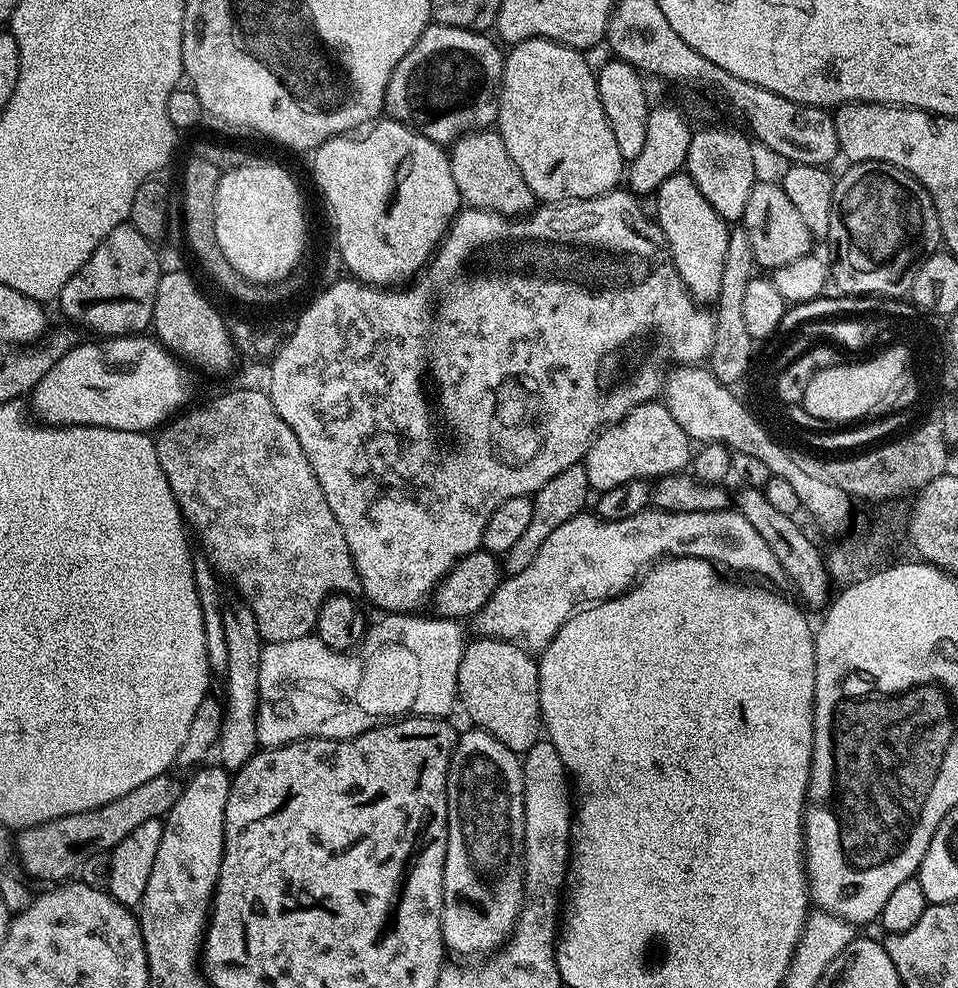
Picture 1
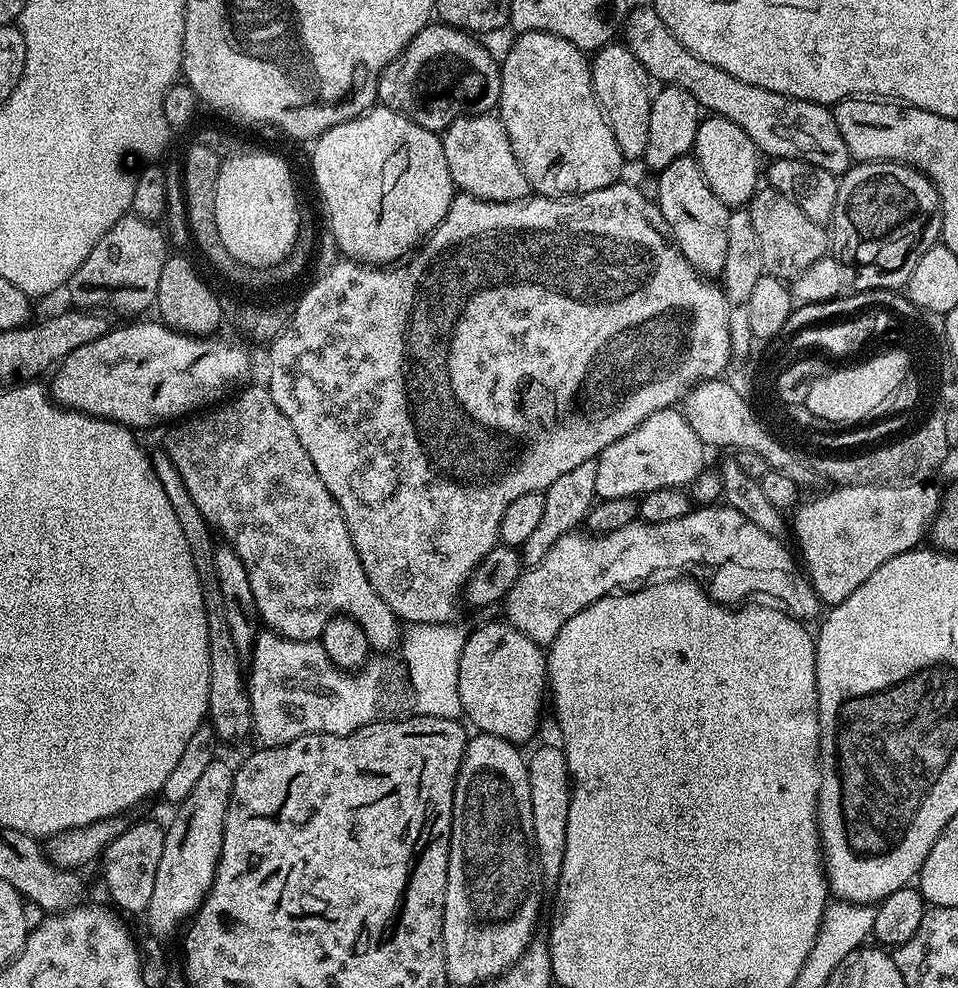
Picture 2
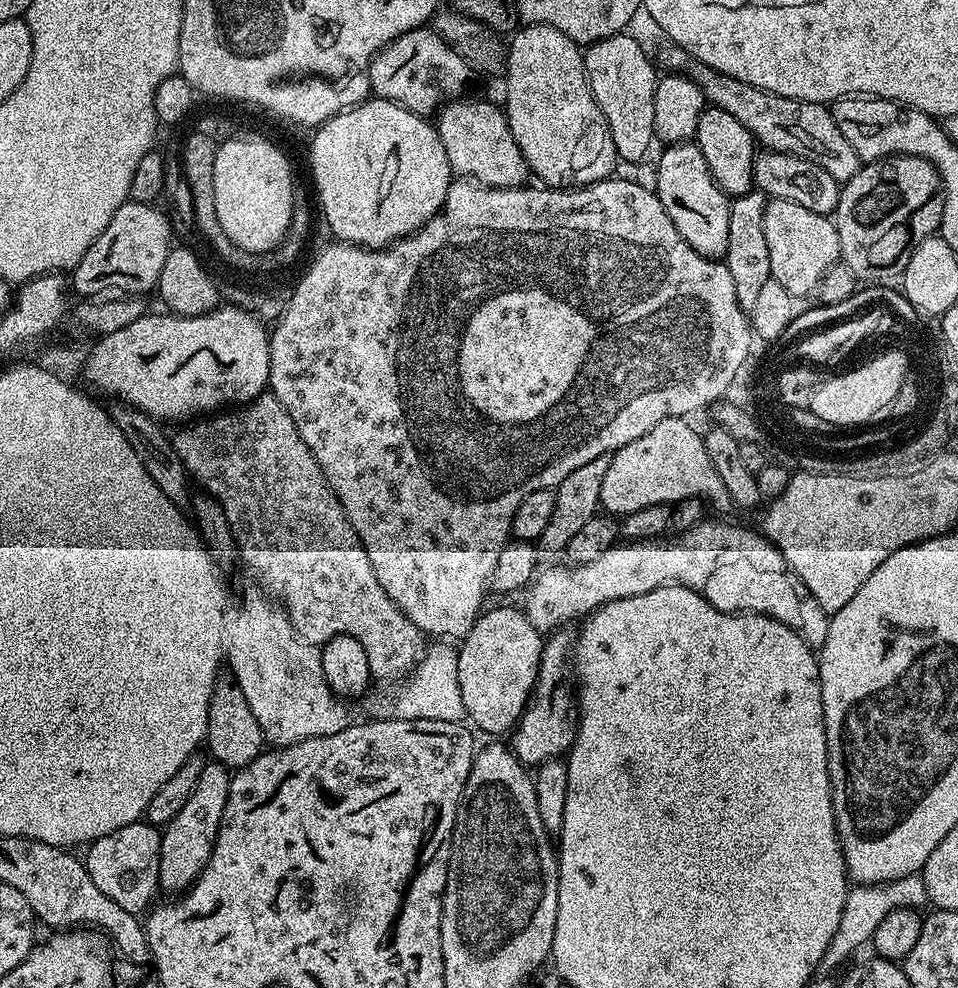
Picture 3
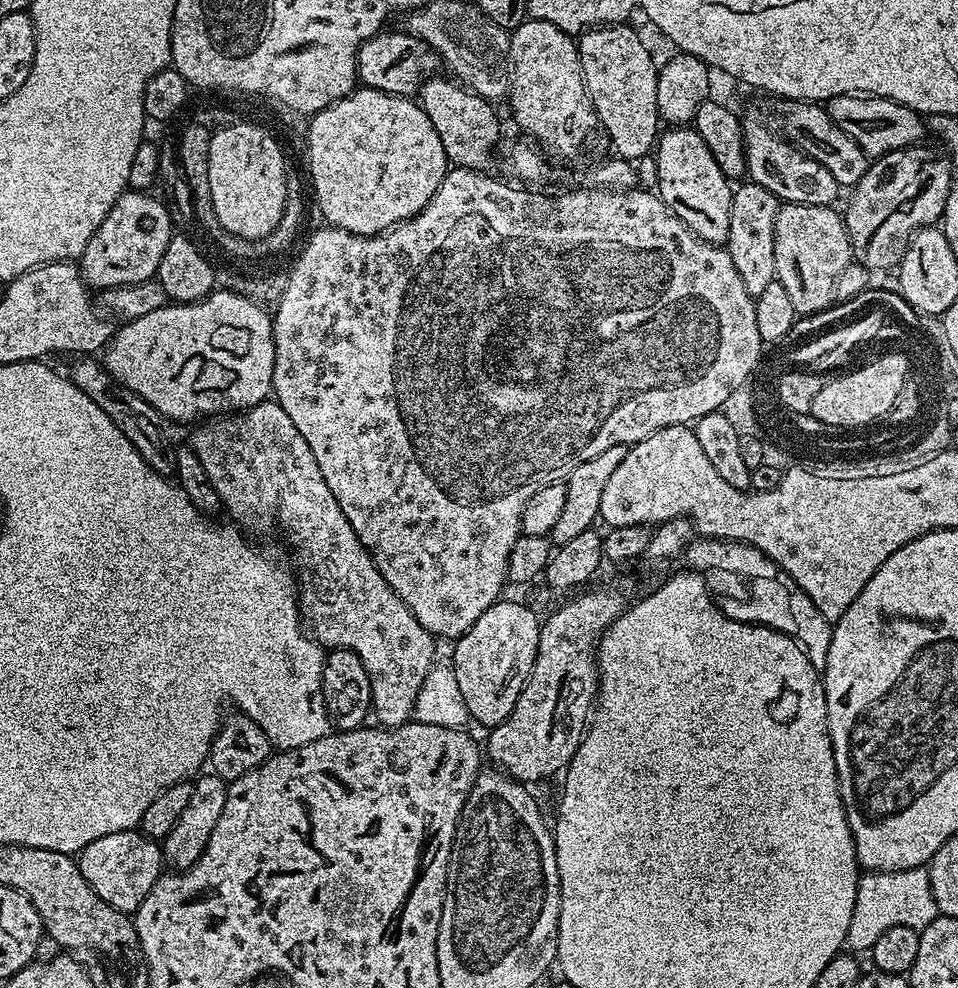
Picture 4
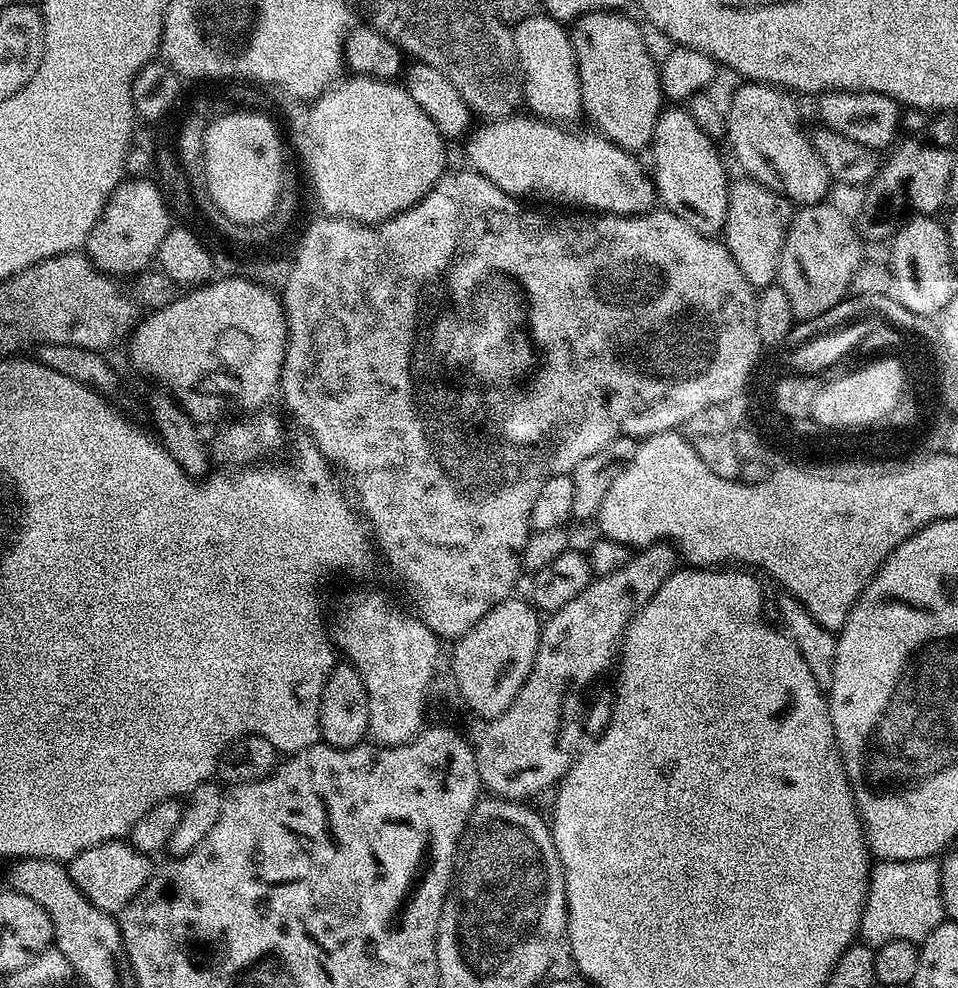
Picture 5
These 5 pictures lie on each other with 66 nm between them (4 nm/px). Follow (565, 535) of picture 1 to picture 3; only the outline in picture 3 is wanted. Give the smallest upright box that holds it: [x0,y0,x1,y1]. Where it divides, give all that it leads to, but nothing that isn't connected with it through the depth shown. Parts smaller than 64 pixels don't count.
[522,518,785,634]

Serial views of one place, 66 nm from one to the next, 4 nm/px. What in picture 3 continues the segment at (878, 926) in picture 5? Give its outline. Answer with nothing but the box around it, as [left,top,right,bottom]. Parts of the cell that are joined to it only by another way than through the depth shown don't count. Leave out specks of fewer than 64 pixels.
[823,875,929,968]

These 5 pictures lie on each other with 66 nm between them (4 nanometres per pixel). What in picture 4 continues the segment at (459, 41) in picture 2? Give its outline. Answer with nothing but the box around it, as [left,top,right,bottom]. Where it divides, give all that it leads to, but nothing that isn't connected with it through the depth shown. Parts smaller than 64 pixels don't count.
[356,30,442,97]

